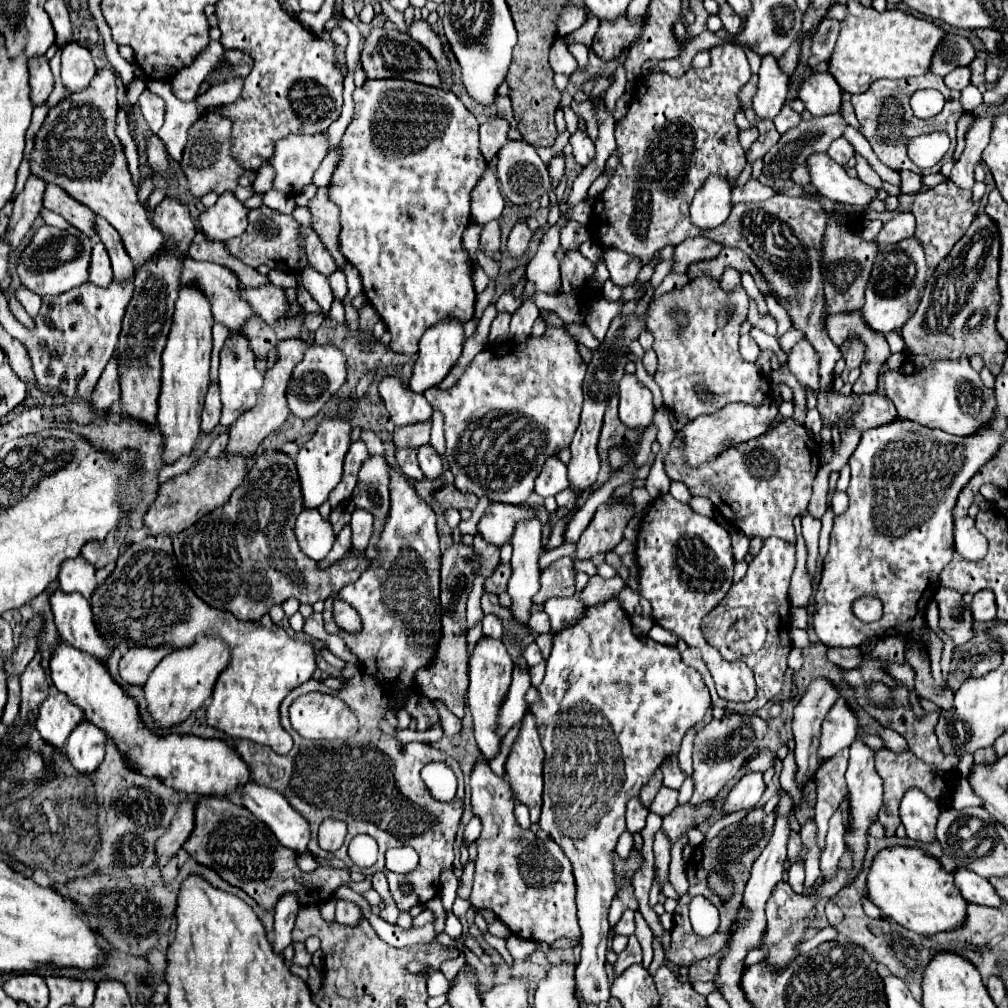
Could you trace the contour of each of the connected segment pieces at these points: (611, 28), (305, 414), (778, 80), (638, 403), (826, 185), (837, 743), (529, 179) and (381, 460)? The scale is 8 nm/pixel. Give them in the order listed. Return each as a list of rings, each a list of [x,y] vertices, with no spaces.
[[[622,16],[622,20],[618,20],[616,24],[600,22],[600,28],[592,42],[594,52],[602,60],[616,58],[624,48],[628,48],[636,42],[636,36],[640,36],[640,24],[642,24],[642,20],[636,20],[634,24],[630,24],[626,20],[626,16]]]
[[[312,344],[304,354],[302,362],[294,368],[290,386],[288,386],[288,406],[292,414],[300,418],[312,418],[346,382],[346,356],[334,344]]]
[[[764,56],[758,76],[760,76],[760,82],[758,82],[758,92],[752,98],[752,110],[756,112],[758,118],[774,120],[786,100],[788,74],[780,72],[772,56]]]
[[[626,374],[620,380],[620,420],[630,426],[648,426],[652,424],[652,392],[642,386],[636,378],[636,374]]]
[[[812,154],[806,160],[810,184],[832,202],[848,202],[866,206],[876,196],[874,188],[862,184],[858,178],[850,178],[846,170],[836,164],[828,154]]]
[[[840,698],[830,708],[822,724],[822,736],[820,736],[820,748],[818,748],[820,760],[826,760],[834,756],[838,750],[850,746],[856,732],[858,732],[856,712],[848,706],[846,698]]]
[[[508,140],[496,154],[496,172],[500,180],[502,194],[512,204],[530,204],[534,200],[540,200],[544,194],[550,192],[552,184],[548,178],[548,168],[538,156],[536,148],[530,146],[524,140]]]
[[[382,454],[364,460],[358,472],[358,484],[352,500],[358,508],[368,510],[376,518],[382,518],[390,510],[390,474],[388,462]]]

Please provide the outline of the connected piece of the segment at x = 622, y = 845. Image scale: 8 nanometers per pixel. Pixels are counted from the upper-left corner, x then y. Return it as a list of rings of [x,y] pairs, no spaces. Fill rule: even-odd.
[[[628,830],[620,836],[620,840],[618,840],[618,846],[616,846],[616,852],[622,856],[622,858],[626,858],[628,854],[630,854],[630,850],[632,850],[632,846],[634,846],[634,840],[632,840],[632,834],[628,834]]]

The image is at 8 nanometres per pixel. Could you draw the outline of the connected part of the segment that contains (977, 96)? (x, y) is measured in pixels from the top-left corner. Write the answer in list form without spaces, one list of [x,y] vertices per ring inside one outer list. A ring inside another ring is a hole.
[[[970,84],[968,88],[962,90],[962,104],[964,104],[966,112],[976,108],[980,102],[982,102],[982,94],[980,94],[980,90],[974,84]]]

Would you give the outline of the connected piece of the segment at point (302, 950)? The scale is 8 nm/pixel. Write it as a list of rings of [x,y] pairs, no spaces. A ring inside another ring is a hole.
[[[294,942],[294,950],[296,950],[296,956],[292,958],[292,964],[298,964],[298,966],[302,966],[302,968],[308,968],[310,962],[312,962],[312,956],[308,954],[306,946],[300,944],[300,942]]]

